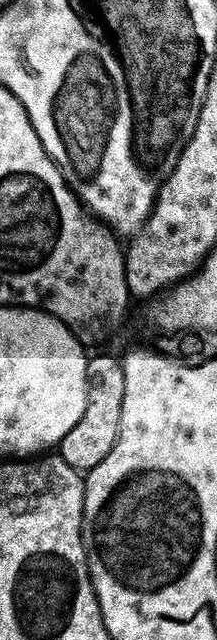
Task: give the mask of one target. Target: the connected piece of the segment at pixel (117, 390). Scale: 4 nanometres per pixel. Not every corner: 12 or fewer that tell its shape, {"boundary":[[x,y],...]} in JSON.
{"boundary":[[121,358],[85,363],[83,416],[59,457],[88,472],[111,452],[123,416]]}

